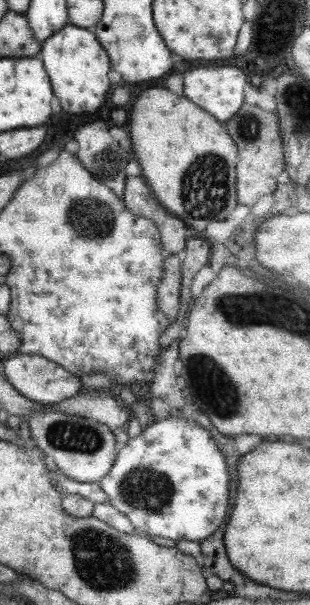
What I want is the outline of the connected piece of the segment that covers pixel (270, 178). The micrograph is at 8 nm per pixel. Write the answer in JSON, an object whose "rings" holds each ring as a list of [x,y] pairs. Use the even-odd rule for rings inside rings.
{"rings":[[[244,105],[233,118],[225,122],[225,129],[233,139],[237,139],[239,156],[237,159],[237,199],[241,205],[251,207],[259,197],[269,195],[275,191],[277,175],[283,171],[283,154],[281,149],[282,137],[277,131],[278,118],[274,113],[265,112],[259,107]]]}

